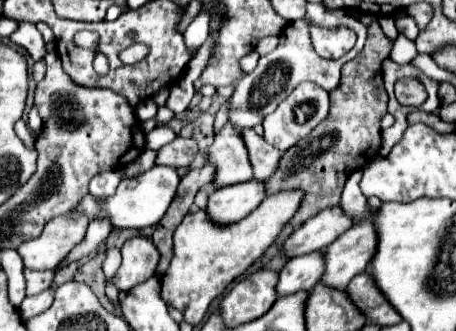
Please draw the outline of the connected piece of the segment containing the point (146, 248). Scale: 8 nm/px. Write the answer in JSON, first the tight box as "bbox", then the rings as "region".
{"bbox":[106,235,158,293],"region":[[[142,235],[132,237],[122,245],[122,265],[120,265],[120,269],[106,283],[112,283],[120,293],[128,293],[130,289],[148,281],[154,275],[154,265],[158,265],[158,251],[154,249],[154,243],[148,237],[142,237]]]}

